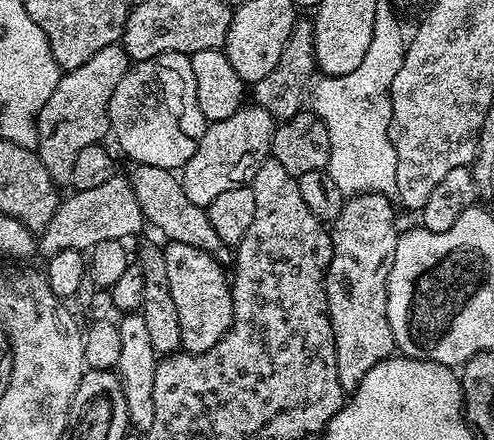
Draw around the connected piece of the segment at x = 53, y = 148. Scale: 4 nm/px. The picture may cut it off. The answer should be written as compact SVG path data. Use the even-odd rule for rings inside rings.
M115 44L108 48L100 48L92 60L84 60L80 68L65 71L56 84L56 92L48 96L48 104L40 108L38 113L38 144L36 153L40 164L52 176L55 186L66 188L72 180L72 167L76 165L76 155L88 144L99 144L102 137L111 133L110 101L112 92L116 92L116 84L130 71L131 60Z

